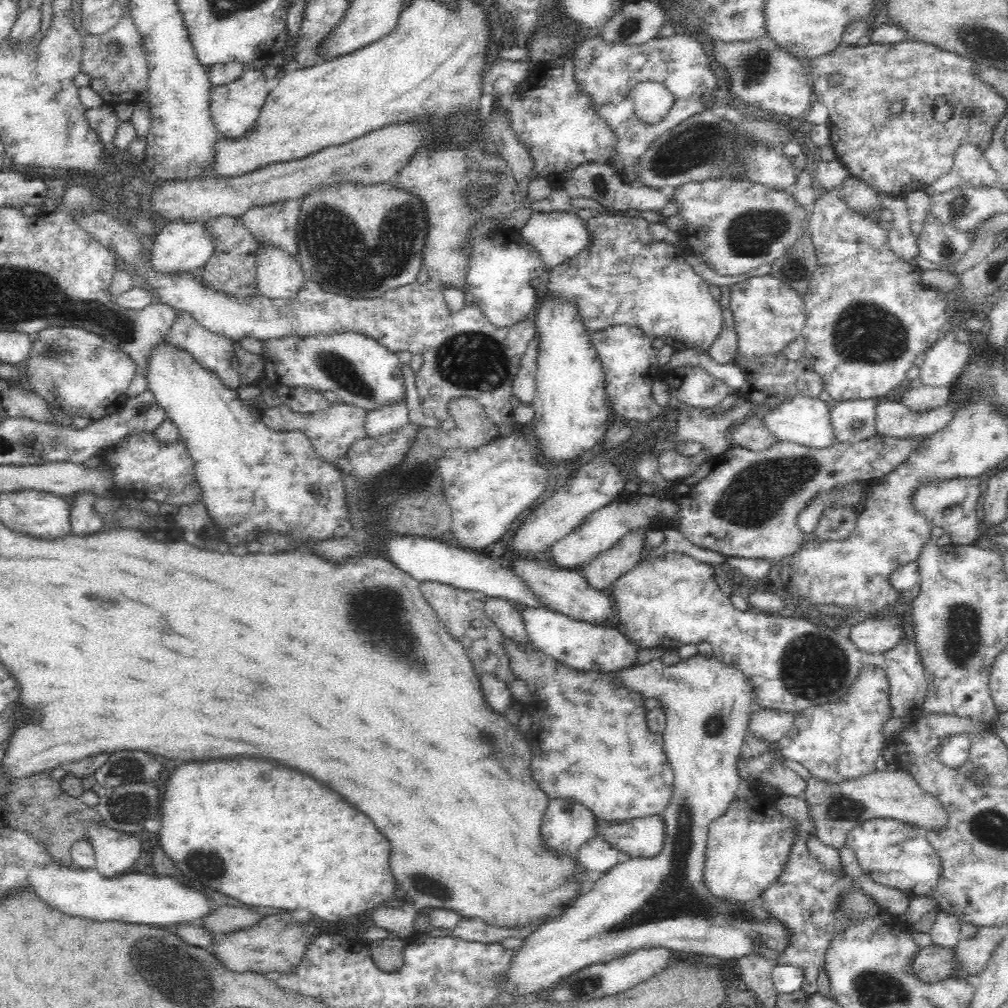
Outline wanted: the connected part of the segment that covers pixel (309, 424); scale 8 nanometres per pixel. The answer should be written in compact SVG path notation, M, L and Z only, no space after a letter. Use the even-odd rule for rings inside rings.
M336 400L324 410L311 413L299 413L290 407L280 404L264 410L261 414L264 424L270 429L286 429L287 431L300 430L311 442L313 451L324 461L336 463L341 457L346 456L348 448L356 440L366 437L366 414L369 410Z

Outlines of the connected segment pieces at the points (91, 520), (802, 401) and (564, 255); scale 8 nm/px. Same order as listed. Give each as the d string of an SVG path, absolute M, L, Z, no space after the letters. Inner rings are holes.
M76 494L70 503L70 522L72 531L78 536L90 536L96 532L107 530L102 518L93 508L92 501L96 498L93 494Z
M795 396L790 402L782 402L778 408L768 412L764 416L766 427L770 427L776 439L798 442L812 448L828 448L838 443L836 429L832 425L831 403L823 401L821 398L808 398Z
M556 210L552 212L534 212L533 216L520 230L520 234L522 239L526 239L526 242L538 251L541 261L547 269L574 258L574 256L589 248L590 244L596 240L596 235L587 226L586 220L575 214L575 212L560 212Z

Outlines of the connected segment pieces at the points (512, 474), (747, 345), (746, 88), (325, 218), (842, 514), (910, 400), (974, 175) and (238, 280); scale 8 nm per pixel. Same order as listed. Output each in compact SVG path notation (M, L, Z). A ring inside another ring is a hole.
M513 431L481 447L445 448L434 458L434 470L451 509L449 530L455 546L474 550L490 546L504 536L518 515L529 510L548 483L547 469L535 458L536 450L524 434Z
M768 273L740 280L730 287L732 322L738 337L738 358L778 354L805 327L806 311L802 294L776 275Z
M770 36L750 42L721 42L712 39L710 44L715 64L728 75L728 89L733 99L785 119L800 119L810 110L815 97L808 82L808 64L786 52Z
M362 181L320 183L299 199L295 239L297 259L304 276L324 290L355 299L376 298L394 288L412 284L420 274L424 250L431 228L429 208L416 192L394 185L393 181L376 184Z
M828 508L813 533L813 537L826 540L841 539L855 527L859 514L854 514L849 508Z
M920 383L909 387L901 394L902 403L914 411L930 410L946 404L951 396L950 386Z
M966 142L956 150L951 171L924 185L923 189L931 197L962 183L982 186L994 182L997 182L997 172L985 158L985 150L976 144Z
M240 218L211 219L206 222L209 231L214 235L214 254L210 260L204 264L202 281L206 285L224 289L227 293L246 296L257 290L257 280L255 271L255 254L257 240L254 235L243 226Z

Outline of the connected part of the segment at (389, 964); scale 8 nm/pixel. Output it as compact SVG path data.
M388 936L384 940L376 940L368 944L374 963L384 971L398 971L404 966L406 938Z

